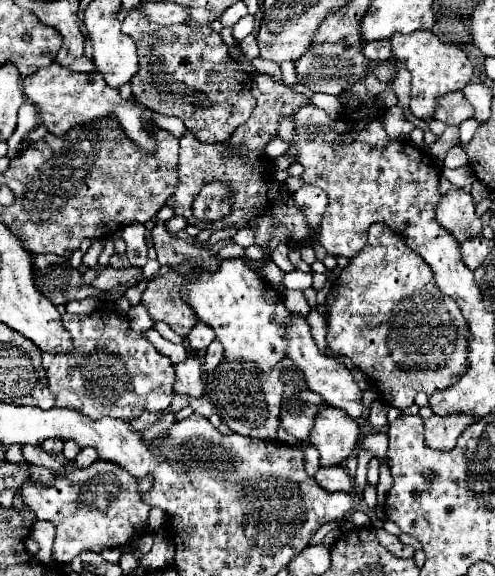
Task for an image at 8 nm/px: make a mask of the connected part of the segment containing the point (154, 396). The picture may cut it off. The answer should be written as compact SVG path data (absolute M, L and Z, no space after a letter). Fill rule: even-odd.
M98 307L90 315L64 315L64 329L72 335L74 351L54 357L48 369L48 385L56 395L56 407L74 407L92 419L138 419L142 413L166 411L172 403L172 361L130 329L130 323L112 307Z

